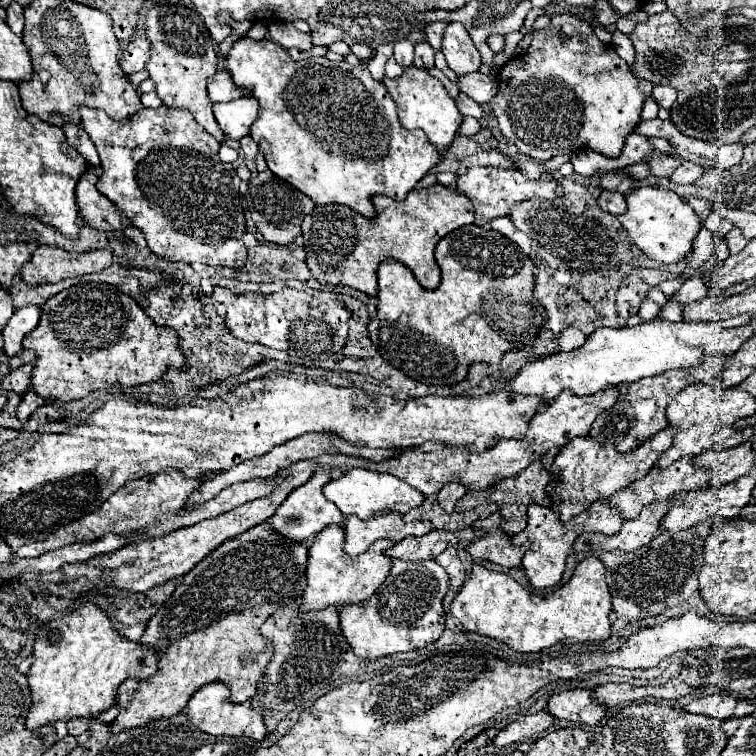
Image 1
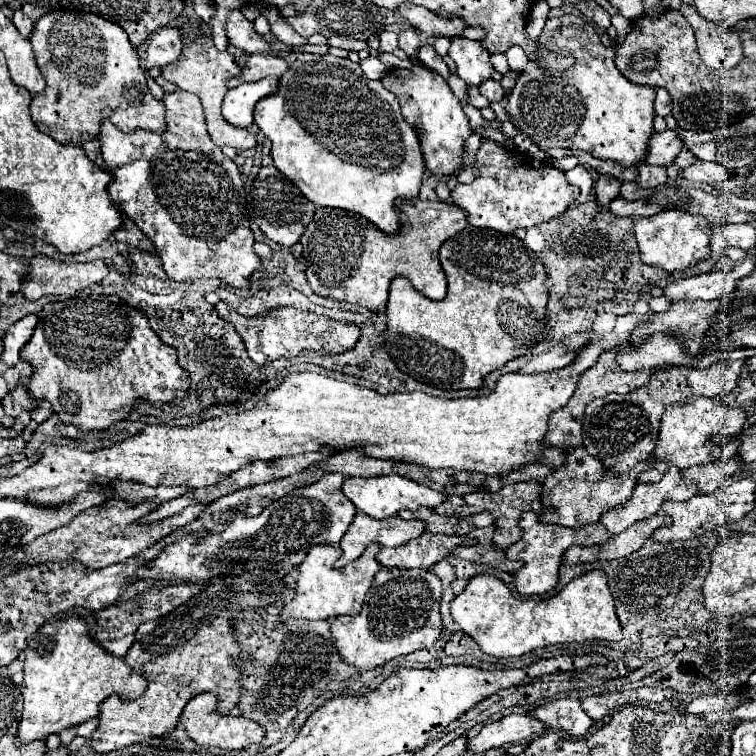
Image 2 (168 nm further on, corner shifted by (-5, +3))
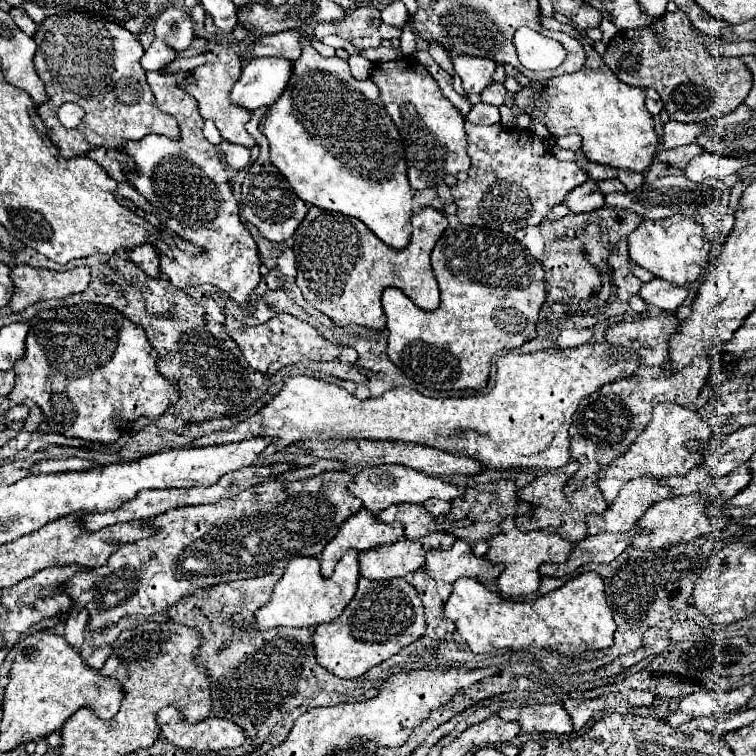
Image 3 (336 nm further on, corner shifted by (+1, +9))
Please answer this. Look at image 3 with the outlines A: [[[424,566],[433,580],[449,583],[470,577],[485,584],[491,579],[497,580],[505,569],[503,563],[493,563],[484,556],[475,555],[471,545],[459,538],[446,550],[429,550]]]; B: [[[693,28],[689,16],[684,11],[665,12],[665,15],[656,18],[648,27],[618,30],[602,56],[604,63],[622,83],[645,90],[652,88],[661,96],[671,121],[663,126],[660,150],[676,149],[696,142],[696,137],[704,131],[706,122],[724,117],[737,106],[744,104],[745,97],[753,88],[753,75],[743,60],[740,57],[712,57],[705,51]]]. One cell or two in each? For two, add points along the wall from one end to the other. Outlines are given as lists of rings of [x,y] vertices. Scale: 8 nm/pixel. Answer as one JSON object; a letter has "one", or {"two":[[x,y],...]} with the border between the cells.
{"A":"one","B":{"two":[[671,120],[688,122],[705,123]]}}

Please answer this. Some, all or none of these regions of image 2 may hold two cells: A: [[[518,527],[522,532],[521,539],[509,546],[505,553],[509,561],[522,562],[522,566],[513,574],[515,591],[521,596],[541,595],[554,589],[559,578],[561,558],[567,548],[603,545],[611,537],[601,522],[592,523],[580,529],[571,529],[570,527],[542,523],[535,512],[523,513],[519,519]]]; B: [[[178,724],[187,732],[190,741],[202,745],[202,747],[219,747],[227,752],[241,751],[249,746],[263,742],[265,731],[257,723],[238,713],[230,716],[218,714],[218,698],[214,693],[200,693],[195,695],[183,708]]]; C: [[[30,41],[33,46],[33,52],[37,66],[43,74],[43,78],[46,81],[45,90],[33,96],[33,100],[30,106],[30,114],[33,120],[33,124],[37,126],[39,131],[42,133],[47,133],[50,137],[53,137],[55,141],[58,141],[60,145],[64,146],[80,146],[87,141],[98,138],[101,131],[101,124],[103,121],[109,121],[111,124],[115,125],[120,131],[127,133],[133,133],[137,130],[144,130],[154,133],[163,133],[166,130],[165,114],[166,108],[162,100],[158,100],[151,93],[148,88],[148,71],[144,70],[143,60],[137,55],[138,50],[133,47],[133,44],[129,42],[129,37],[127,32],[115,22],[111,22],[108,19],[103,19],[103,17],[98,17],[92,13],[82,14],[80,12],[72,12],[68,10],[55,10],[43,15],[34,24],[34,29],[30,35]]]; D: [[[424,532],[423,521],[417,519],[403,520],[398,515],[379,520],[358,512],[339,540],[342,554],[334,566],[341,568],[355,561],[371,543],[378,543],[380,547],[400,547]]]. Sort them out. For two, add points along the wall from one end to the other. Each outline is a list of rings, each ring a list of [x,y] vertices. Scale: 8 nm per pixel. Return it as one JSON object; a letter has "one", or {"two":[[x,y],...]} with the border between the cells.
{"A":"one","B":"one","C":"one","D":"one"}

